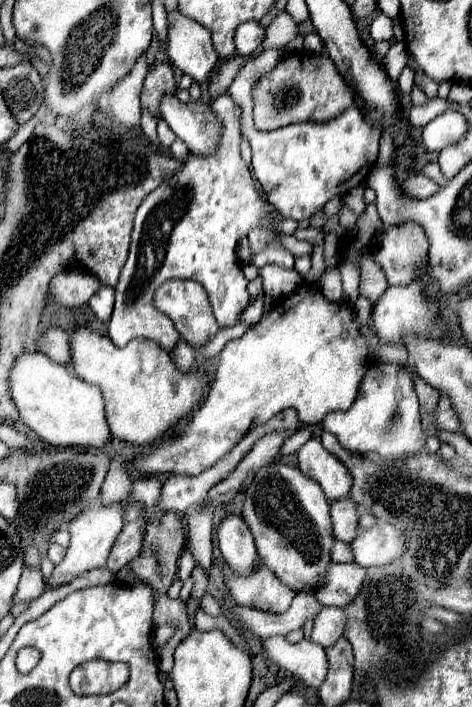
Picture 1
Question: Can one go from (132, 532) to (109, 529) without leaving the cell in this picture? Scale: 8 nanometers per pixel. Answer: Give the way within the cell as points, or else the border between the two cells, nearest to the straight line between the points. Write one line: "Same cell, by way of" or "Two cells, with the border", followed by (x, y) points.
Two cells, with the border (105, 567), (110, 550), (113, 548), (118, 534), (120, 534), (126, 523)

